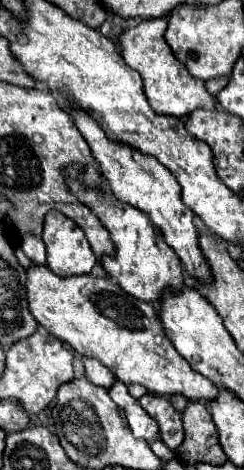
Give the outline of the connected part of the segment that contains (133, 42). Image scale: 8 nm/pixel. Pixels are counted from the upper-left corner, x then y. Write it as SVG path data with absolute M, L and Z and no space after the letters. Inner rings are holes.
M153 18L145 20L139 26L127 28L123 36L119 38L119 44L123 48L123 60L127 66L137 70L143 78L145 94L155 112L161 112L165 116L175 116L175 118L187 118L191 112L205 108L211 110L215 108L215 96L211 96L205 90L205 82L199 78L193 78L187 68L173 56L171 48L165 42L165 30L167 30L167 20L165 18Z

